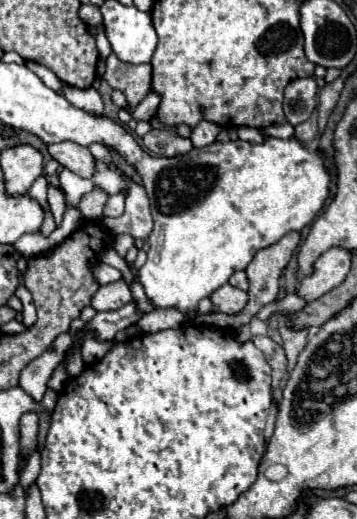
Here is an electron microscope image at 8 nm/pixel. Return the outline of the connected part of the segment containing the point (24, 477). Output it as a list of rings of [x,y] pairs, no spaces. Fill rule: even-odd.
[[[36,448],[29,457],[26,468],[19,474],[19,484],[24,488],[25,496],[28,495],[28,486],[35,483],[41,469],[41,453]]]

